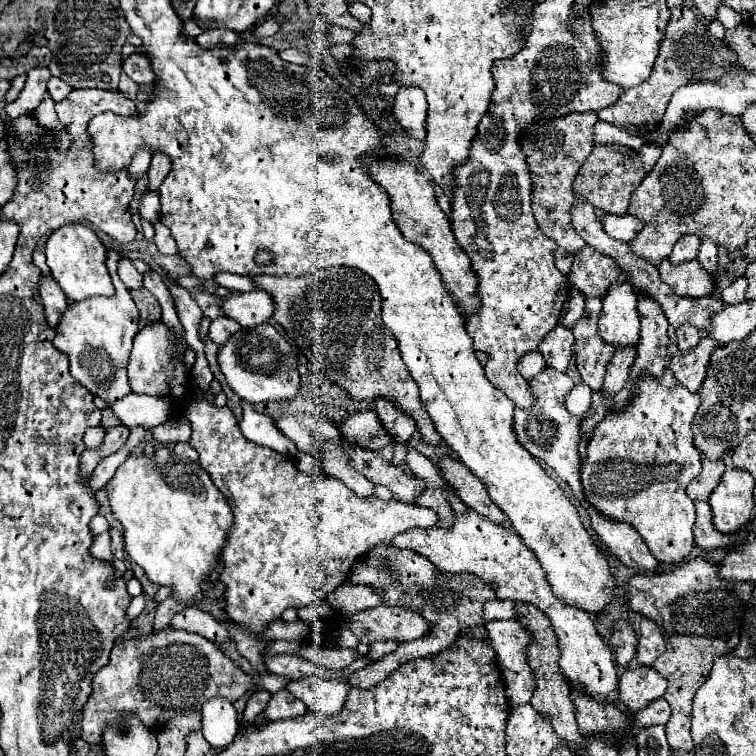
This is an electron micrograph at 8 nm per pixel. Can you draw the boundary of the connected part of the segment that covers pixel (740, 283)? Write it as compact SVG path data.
M738 278L732 286L728 286L726 290L722 290L722 300L726 304L738 304L742 300L746 300L746 288L748 288L748 282L746 278Z

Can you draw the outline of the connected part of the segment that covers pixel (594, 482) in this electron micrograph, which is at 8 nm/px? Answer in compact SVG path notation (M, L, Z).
M642 378L630 406L620 414L608 412L606 418L594 428L582 466L582 486L586 490L586 498L590 498L602 514L632 524L656 560L664 564L680 564L694 548L694 502L686 496L686 486L702 470L700 454L692 444L690 430L698 406L700 396L696 392L688 392L684 386L670 390L654 378Z

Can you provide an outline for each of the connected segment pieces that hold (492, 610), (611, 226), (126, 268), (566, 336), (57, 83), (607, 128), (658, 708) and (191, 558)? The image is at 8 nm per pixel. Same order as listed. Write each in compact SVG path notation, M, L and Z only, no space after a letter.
M490 600L484 604L484 620L512 620L514 602L512 600Z
M606 214L602 220L602 226L612 238L630 242L630 240L634 240L634 236L638 236L638 232L642 232L646 222L642 222L640 218L636 218L632 214L624 214L624 216Z
M122 258L122 260L120 260L118 274L120 274L120 280L122 280L130 290L138 290L138 288L142 288L142 278L144 278L144 276L134 268L132 260Z
M558 326L546 336L546 342L542 342L540 354L544 356L550 368L558 372L566 372L572 360L572 344L574 344L574 336L570 334L570 330Z
M52 78L48 82L48 92L54 98L54 102L60 102L62 98L66 98L72 92L72 86L68 86L68 82L64 82L62 78Z
M598 120L594 126L594 144L610 144L610 142L640 150L645 144L645 139L630 134L626 128Z
M660 698L650 702L650 706L646 706L646 710L636 712L634 714L634 724L636 726L654 726L654 724L666 724L670 718L670 704Z
M156 448L154 458L130 456L108 482L112 512L124 528L126 554L144 568L150 582L170 586L172 598L182 606L196 606L202 586L220 564L220 554L234 524L226 496L214 486L198 462L178 460L168 448Z

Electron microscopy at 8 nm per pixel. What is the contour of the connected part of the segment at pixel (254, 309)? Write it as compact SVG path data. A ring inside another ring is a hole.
M266 290L236 292L222 302L224 314L240 322L244 328L266 324L274 316L274 298Z

